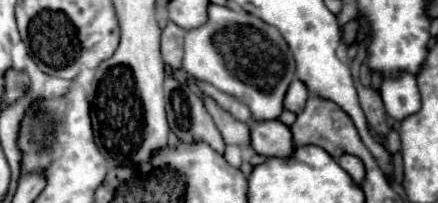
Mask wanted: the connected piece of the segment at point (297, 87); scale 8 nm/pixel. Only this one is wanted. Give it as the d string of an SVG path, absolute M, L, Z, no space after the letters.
M294 80L290 84L290 90L288 90L286 98L284 98L284 108L294 112L294 114L300 114L304 110L304 106L306 106L306 100L308 100L306 84L300 82L300 80Z

